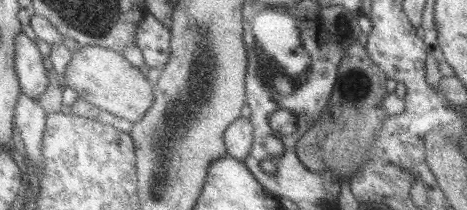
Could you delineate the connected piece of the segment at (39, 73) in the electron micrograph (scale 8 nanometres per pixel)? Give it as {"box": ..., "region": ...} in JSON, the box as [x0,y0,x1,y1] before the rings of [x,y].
{"box":[17,33,50,100],"region":[[[21,33],[21,37],[17,38],[17,72],[24,91],[41,100],[42,95],[50,88],[50,70],[45,67],[39,45],[27,33]]]}

